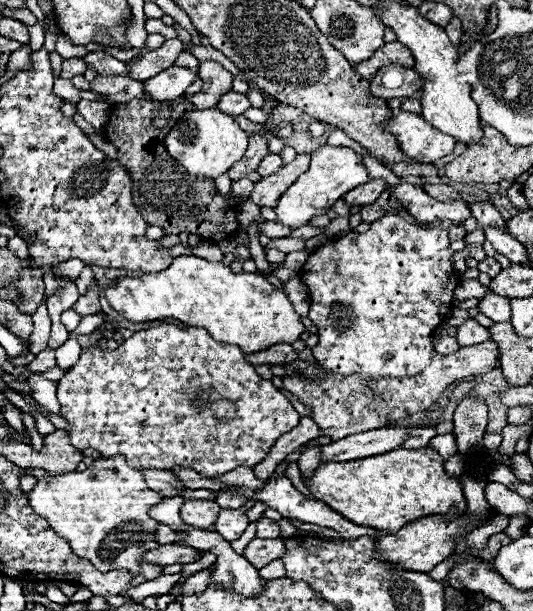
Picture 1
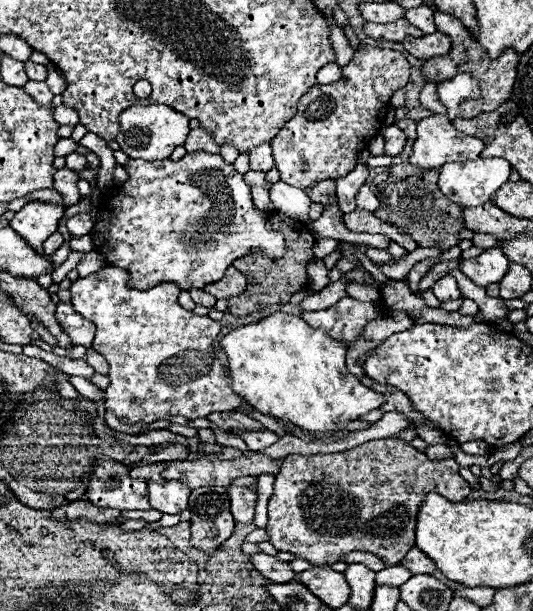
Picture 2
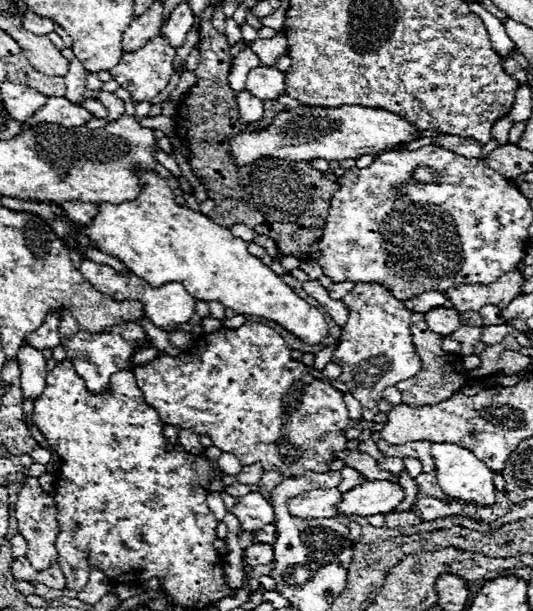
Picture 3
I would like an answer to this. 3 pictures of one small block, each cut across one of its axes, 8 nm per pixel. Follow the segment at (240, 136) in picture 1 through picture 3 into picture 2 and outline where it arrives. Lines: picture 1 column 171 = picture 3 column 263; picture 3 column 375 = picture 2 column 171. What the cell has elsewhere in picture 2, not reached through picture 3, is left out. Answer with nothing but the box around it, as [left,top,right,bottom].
[116,104,190,160]

